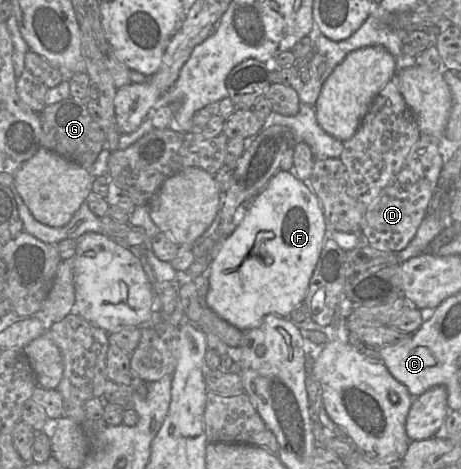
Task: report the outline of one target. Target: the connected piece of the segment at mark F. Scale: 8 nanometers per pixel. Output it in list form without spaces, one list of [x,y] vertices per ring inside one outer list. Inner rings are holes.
[[[279,170],[256,196],[236,230],[222,241],[210,267],[205,296],[207,306],[241,331],[258,328],[268,314],[289,318],[292,310],[305,300],[325,240],[326,227],[320,201],[309,183],[294,177],[290,171]]]

